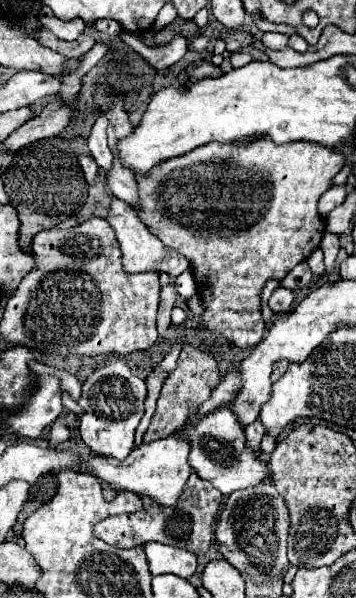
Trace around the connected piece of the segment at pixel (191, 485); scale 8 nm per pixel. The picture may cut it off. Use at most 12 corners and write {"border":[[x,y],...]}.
{"border":[[193,471],[175,507],[97,523],[99,539],[207,553],[225,497]]}

